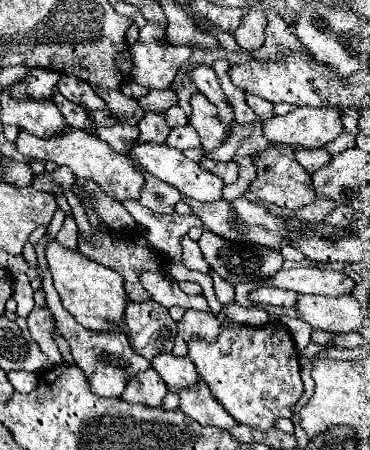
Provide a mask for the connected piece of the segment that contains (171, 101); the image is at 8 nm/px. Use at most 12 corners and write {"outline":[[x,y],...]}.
{"outline":[[152,89],[142,97],[144,111],[164,111],[176,105],[174,89]]}

